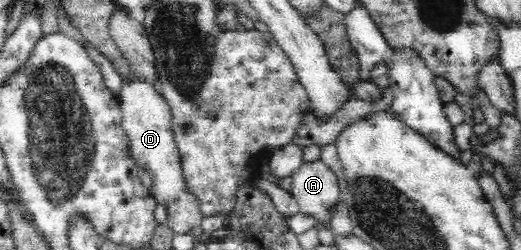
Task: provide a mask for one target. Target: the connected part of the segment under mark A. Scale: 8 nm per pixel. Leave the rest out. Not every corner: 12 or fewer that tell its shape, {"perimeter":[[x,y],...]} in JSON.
{"perimeter":[[320,159],[303,163],[290,193],[300,213],[334,215],[337,177]]}

